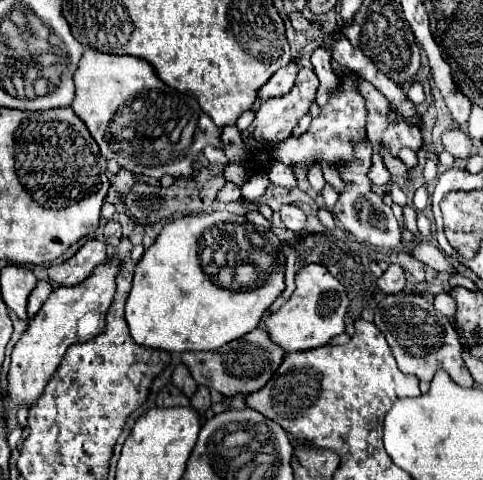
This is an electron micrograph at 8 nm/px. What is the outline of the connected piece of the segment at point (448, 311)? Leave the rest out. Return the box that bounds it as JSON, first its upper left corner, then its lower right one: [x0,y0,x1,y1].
[433,293,458,332]

